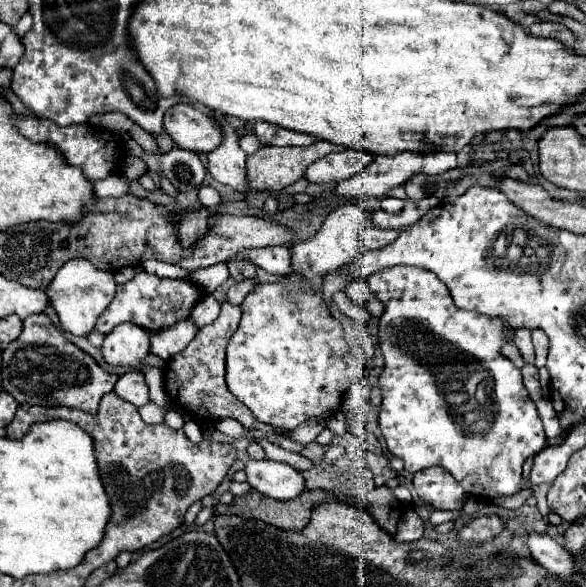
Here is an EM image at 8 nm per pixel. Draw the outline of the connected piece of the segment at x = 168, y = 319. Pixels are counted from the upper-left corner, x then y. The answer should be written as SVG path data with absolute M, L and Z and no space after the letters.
M139 272L139 274L135 274L133 280L117 286L115 300L101 314L95 330L99 330L101 334L109 334L117 324L123 324L123 322L131 322L131 324L141 326L143 330L153 330L153 332L173 328L177 322L189 320L191 310L195 308L195 304L201 298L203 298L201 288L197 284L193 284L191 280L157 278L155 274Z

